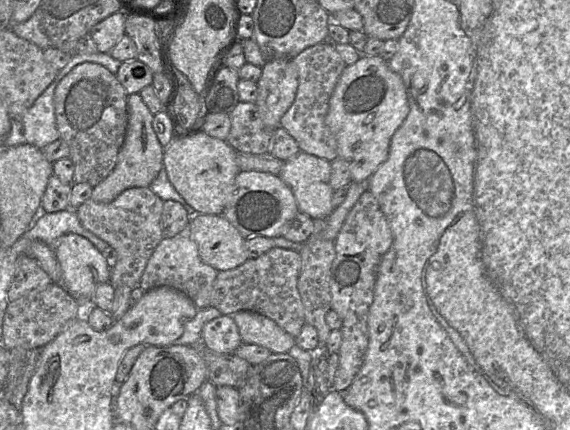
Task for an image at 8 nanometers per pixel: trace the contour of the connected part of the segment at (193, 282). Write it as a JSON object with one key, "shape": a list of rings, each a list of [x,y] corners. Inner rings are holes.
{"shape":[[[189,224],[171,238],[163,237],[150,256],[141,276],[139,287],[145,292],[155,287],[168,286],[187,295],[198,309],[212,307],[211,293],[218,271],[204,263],[191,235]]]}

